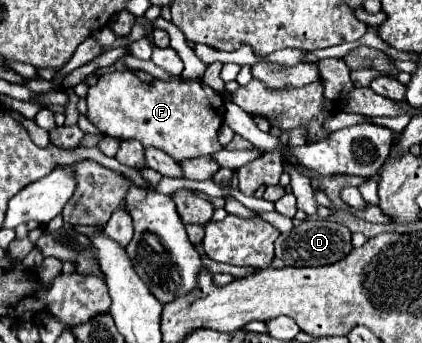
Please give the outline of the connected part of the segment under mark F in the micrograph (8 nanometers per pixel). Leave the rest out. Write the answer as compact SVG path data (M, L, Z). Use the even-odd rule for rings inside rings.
M114 71L108 75L102 75L96 85L88 91L88 119L94 127L98 127L104 135L114 139L136 139L144 147L156 147L164 153L168 153L178 163L186 159L196 159L202 155L212 155L222 149L218 143L218 129L224 123L224 101L222 97L206 87L202 81L186 81L182 77L176 77L174 81L154 81L154 85L142 83L132 71Z

